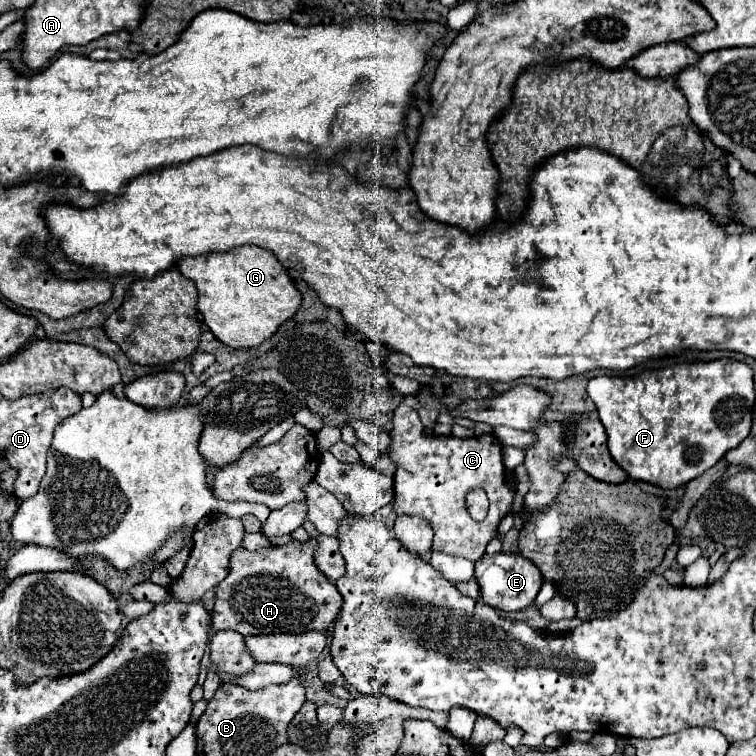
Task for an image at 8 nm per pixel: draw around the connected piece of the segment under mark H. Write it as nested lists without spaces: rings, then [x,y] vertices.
[[[316,539],[290,541],[262,551],[238,549],[230,557],[230,573],[216,585],[216,605],[212,611],[212,629],[232,629],[240,635],[270,633],[324,633],[342,609],[342,595],[324,573],[314,565]]]

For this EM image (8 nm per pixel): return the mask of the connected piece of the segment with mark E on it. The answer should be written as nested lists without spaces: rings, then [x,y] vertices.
[[[496,553],[492,557],[482,557],[476,561],[476,581],[480,585],[480,593],[486,605],[512,613],[522,611],[536,599],[540,587],[542,587],[542,575],[538,567],[532,561],[526,561],[522,555],[508,555],[508,553]]]

